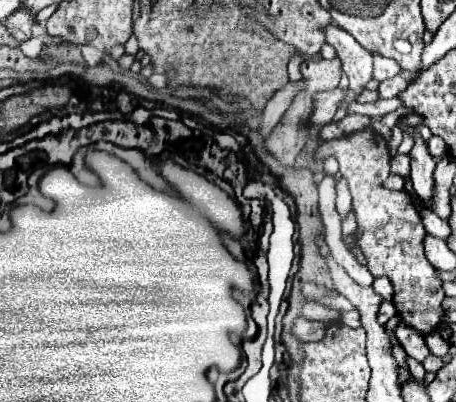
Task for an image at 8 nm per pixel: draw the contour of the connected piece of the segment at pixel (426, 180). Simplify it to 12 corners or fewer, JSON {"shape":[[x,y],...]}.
{"shape":[[403,118],[397,126],[415,140],[411,150],[411,184],[429,208],[437,160],[415,126]]}

